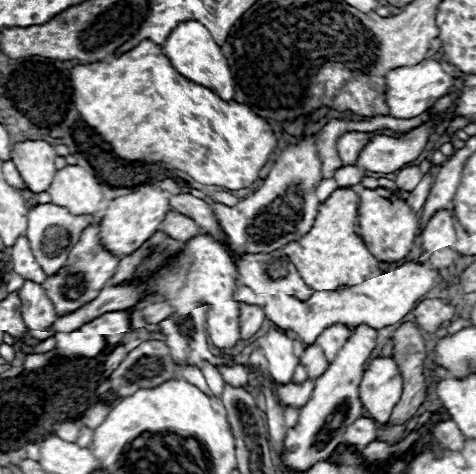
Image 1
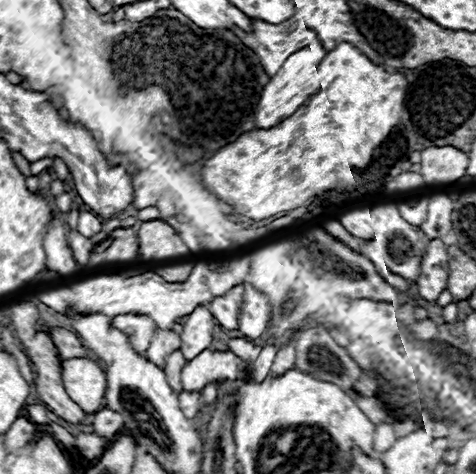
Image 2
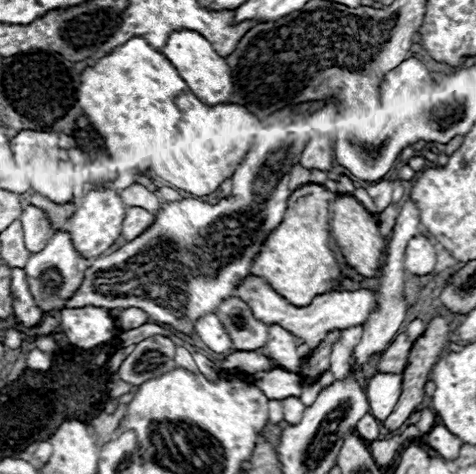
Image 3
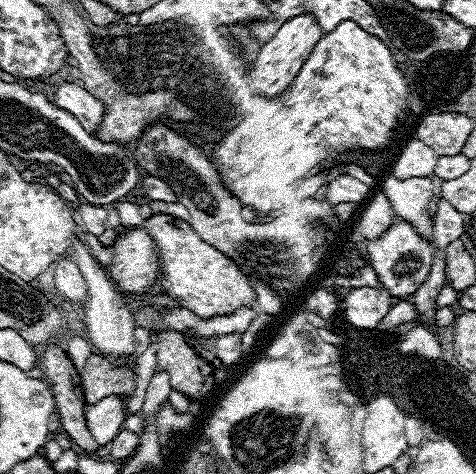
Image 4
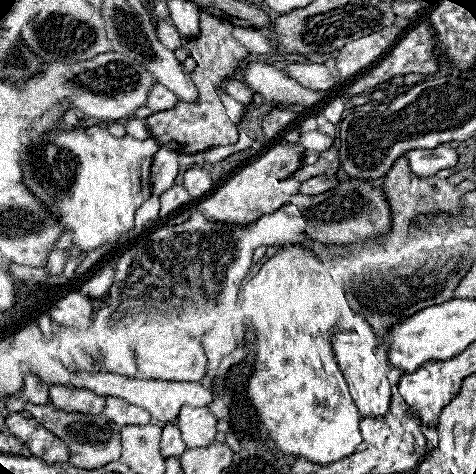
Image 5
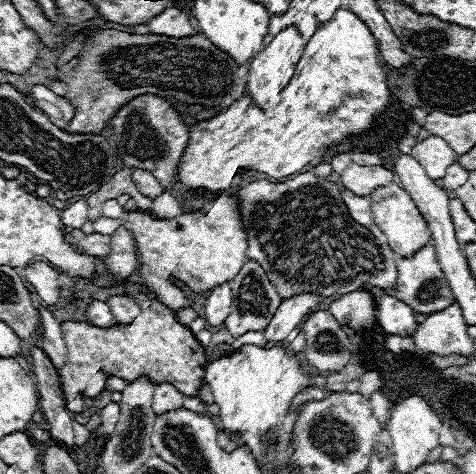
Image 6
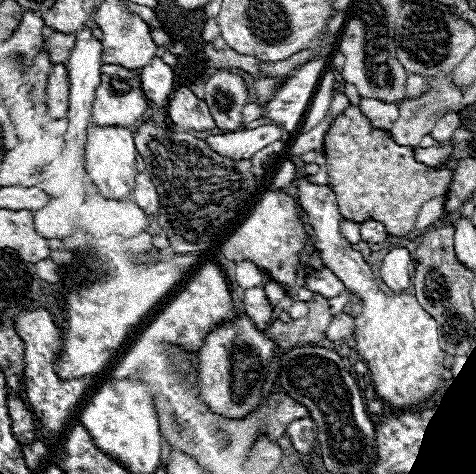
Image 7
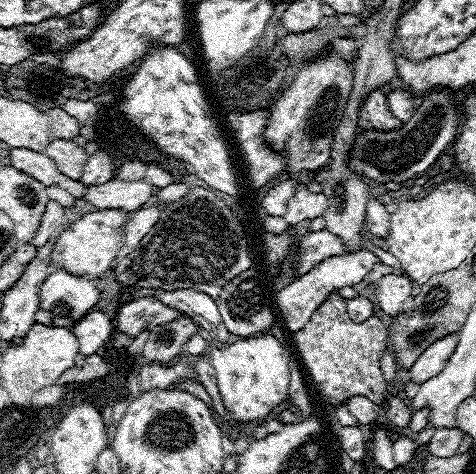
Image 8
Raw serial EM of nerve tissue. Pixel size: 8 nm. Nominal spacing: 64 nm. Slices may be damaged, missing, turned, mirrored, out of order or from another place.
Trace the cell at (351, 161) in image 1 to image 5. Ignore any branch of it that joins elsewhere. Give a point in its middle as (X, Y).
(316, 185)

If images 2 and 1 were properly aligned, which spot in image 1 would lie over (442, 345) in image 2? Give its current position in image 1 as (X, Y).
(11, 381)

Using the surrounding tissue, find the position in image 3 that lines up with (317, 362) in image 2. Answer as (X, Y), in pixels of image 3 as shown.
(156, 368)

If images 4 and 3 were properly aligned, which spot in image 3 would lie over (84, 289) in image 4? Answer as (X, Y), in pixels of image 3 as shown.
(407, 272)

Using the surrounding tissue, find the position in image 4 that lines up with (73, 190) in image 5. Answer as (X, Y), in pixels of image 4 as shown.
(266, 413)

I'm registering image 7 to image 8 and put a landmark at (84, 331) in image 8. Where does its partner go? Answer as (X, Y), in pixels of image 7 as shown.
(148, 70)

